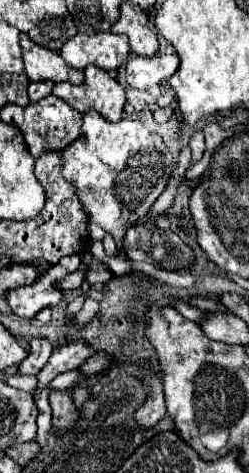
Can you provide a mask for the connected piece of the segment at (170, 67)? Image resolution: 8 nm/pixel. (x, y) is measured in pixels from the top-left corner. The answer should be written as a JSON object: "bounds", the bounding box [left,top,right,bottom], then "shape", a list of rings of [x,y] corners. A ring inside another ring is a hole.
{"bounds":[126,55,178,89],"shape":[[[178,55],[134,57],[126,63],[126,79],[130,87],[150,89],[164,79],[170,79],[178,69]]]}

